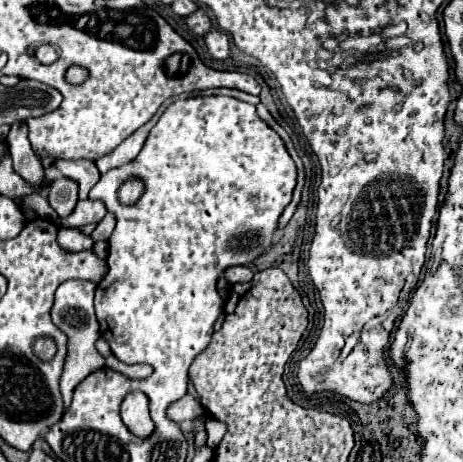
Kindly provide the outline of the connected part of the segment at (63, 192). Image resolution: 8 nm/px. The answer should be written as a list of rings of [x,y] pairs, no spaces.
[[[57,178],[49,184],[49,204],[63,218],[69,216],[77,204],[77,188],[79,184],[71,178]]]

